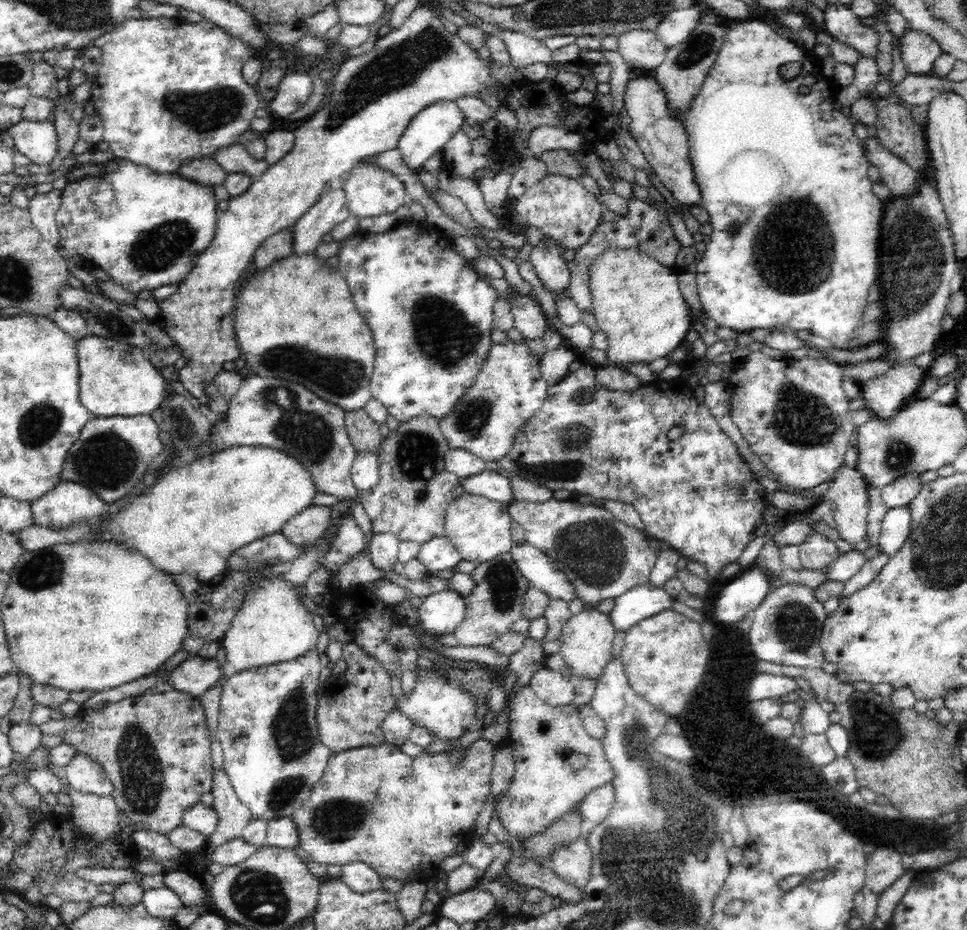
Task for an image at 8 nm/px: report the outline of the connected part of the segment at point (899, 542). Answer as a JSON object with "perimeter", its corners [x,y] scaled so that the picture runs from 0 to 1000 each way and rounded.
{"perimeter":[[[939,543],[921,546],[912,559],[908,583],[911,594],[922,599],[927,592],[932,591],[939,580],[942,563],[943,554],[939,551]]]}

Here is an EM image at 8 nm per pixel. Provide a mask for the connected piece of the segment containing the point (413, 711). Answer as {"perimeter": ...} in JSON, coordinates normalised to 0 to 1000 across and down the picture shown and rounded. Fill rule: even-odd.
{"perimeter":[[[438,727],[438,729],[434,729],[432,733],[430,733],[430,740],[428,740],[428,746],[424,748],[424,751],[414,751],[414,755],[410,757],[410,761],[407,763],[414,765],[414,768],[420,769],[422,771],[423,776],[428,776],[428,778],[434,778],[434,781],[438,781],[438,784],[443,784],[445,786],[445,790],[451,794],[472,794],[472,791],[478,791],[482,785],[482,778],[486,778],[488,774],[490,774],[490,766],[492,766],[492,761],[490,761],[490,747],[485,746],[486,741],[484,741],[484,746],[467,731],[467,733],[457,733],[457,731],[453,731],[453,729],[447,729],[447,727]]]}

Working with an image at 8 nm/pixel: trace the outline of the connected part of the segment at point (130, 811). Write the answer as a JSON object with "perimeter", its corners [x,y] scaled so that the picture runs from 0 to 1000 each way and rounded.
{"perimeter":[[[165,733],[144,747],[112,756],[101,766],[84,762],[77,770],[52,773],[40,782],[46,790],[62,791],[65,799],[74,800],[81,810],[102,818],[117,843],[121,869],[132,880],[147,884],[152,894],[173,898],[189,886],[190,873],[207,861],[209,854],[219,849],[219,796],[211,760],[205,749],[179,742],[174,734]]]}

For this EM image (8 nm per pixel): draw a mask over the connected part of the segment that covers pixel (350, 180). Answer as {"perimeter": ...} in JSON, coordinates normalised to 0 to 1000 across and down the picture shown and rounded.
{"perimeter":[[[370,175],[356,189],[354,203],[358,208],[361,230],[370,232],[371,235],[403,230],[423,217],[417,196],[403,184],[397,183],[387,175]]]}

